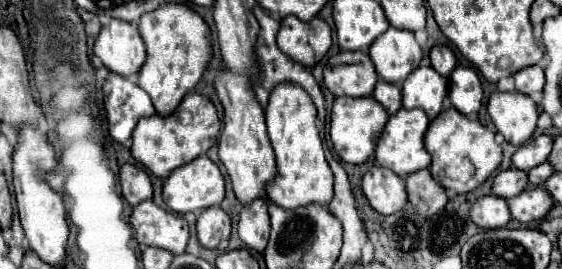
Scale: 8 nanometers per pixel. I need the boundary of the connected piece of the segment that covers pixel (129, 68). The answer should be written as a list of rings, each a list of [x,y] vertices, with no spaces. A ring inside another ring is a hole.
[[[116,18],[108,28],[100,30],[94,44],[94,54],[102,60],[108,72],[118,76],[136,74],[146,62],[146,46],[138,34],[138,28]]]

